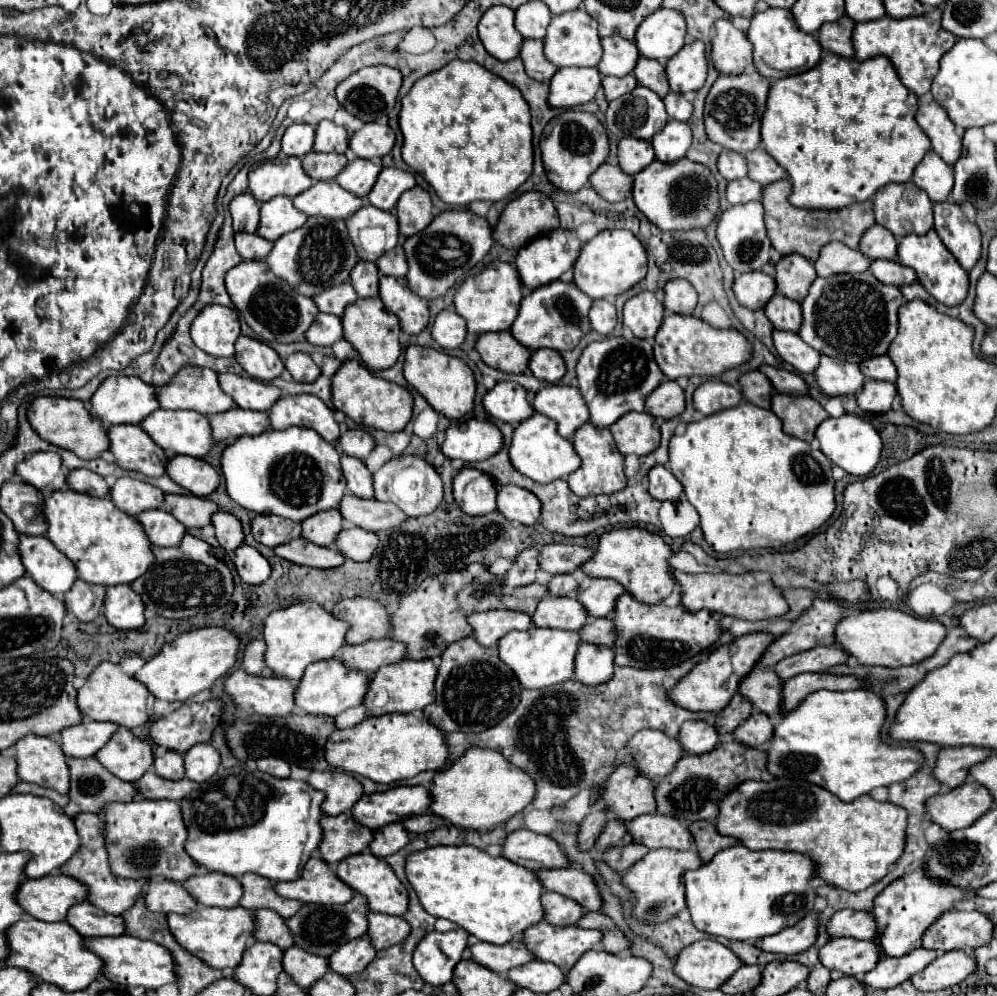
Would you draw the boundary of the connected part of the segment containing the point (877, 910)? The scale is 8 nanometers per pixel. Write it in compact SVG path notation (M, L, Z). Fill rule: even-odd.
M923 866L919 870L915 870L913 874L907 874L895 882L891 882L891 886L887 886L883 890L883 894L879 894L873 902L873 920L877 924L877 934L873 938L873 942L877 944L877 950L883 956L889 958L897 958L903 954L909 954L911 950L919 948L921 936L927 930L927 924L935 922L935 918L939 918L939 914L953 910L953 902L955 900L963 900L975 896L975 892L969 890L959 890L957 886L945 884L945 882L935 882L933 878L927 878L927 874L923 874Z

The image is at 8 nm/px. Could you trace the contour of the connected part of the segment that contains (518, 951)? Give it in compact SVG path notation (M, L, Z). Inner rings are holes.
M513 940L501 946L489 944L489 942L475 942L467 946L471 952L471 960L493 970L501 978L507 976L507 972L515 966L523 966L529 960L533 960L531 952L523 946L521 940Z

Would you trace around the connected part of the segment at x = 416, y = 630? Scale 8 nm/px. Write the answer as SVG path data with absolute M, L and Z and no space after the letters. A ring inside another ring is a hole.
M471 564L471 566L467 566L467 570L461 570L461 572L447 572L441 576L431 576L425 582L421 582L421 586L415 592L403 596L399 600L399 608L391 614L391 638L397 642L403 642L407 646L407 658L411 658L411 660L435 658L435 656L441 656L443 650L451 642L457 642L471 634L471 626L467 626L469 614L487 612L487 610L495 610L495 608L503 608L501 576L489 574L487 568L481 564Z

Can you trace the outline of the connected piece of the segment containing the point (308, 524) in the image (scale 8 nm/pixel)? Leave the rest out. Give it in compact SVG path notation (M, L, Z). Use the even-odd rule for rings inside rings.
M337 508L319 512L319 514L303 520L301 528L303 528L301 536L307 536L311 542L315 542L319 546L331 546L335 542L337 534L343 530L343 516Z

